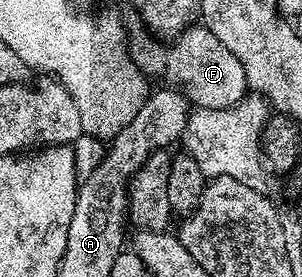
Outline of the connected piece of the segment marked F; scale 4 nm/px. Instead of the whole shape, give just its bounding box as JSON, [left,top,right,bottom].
[127,26,247,110]

